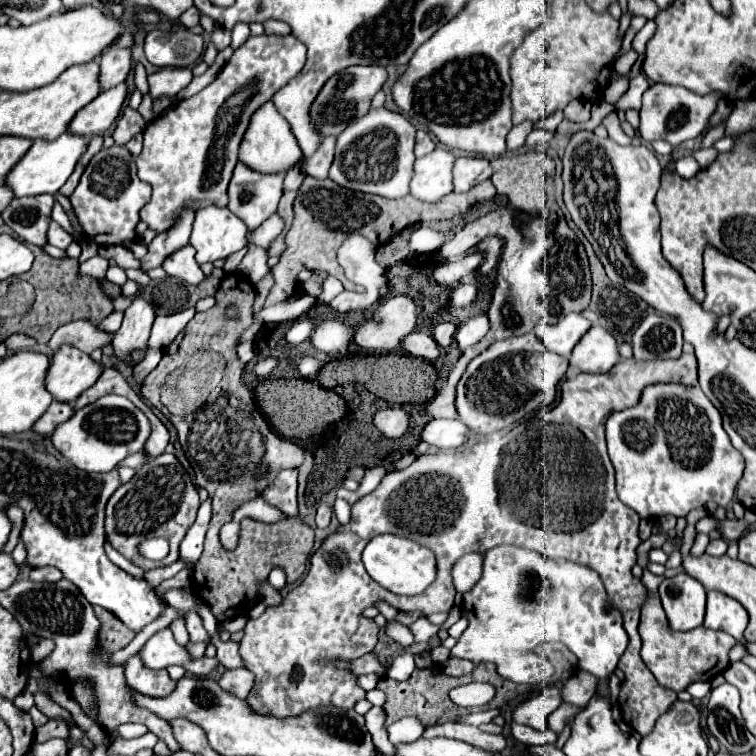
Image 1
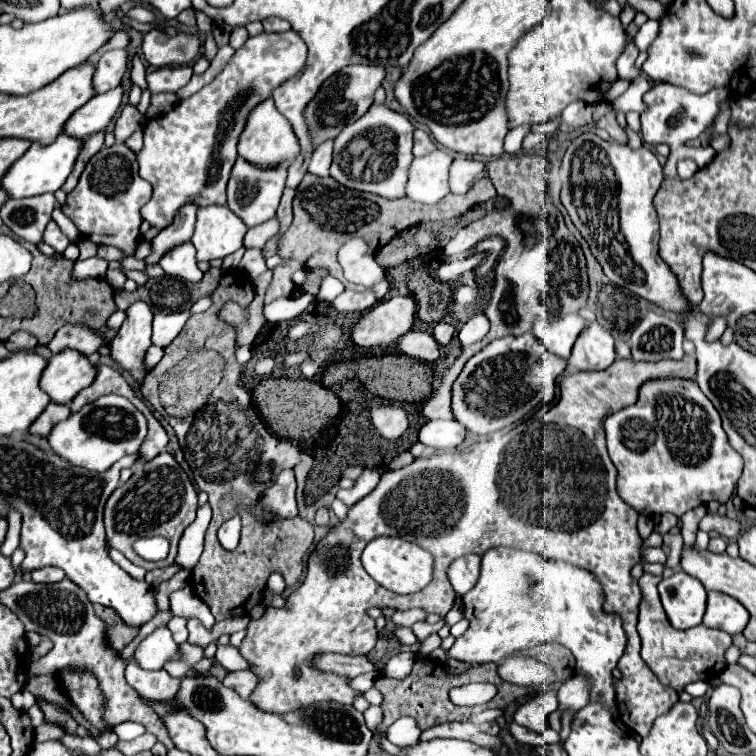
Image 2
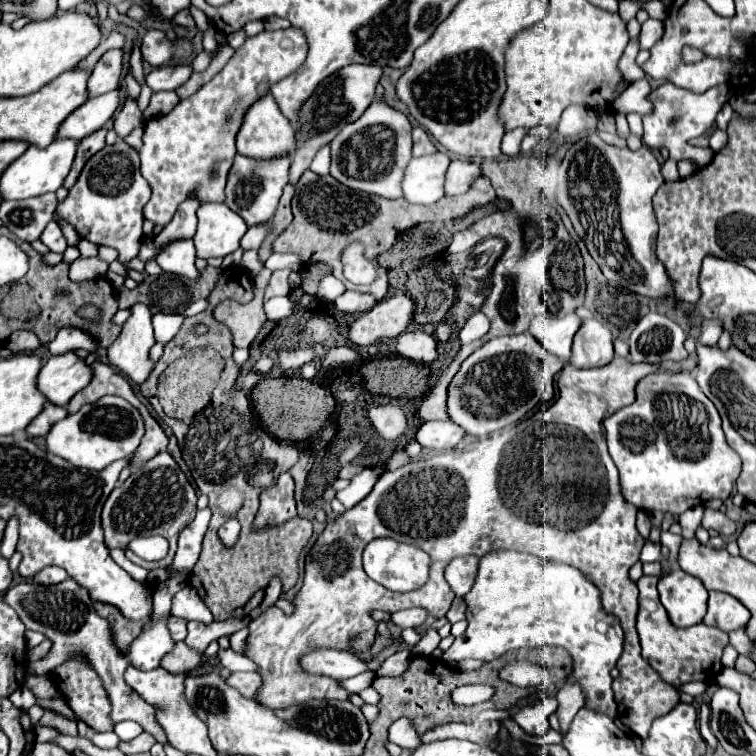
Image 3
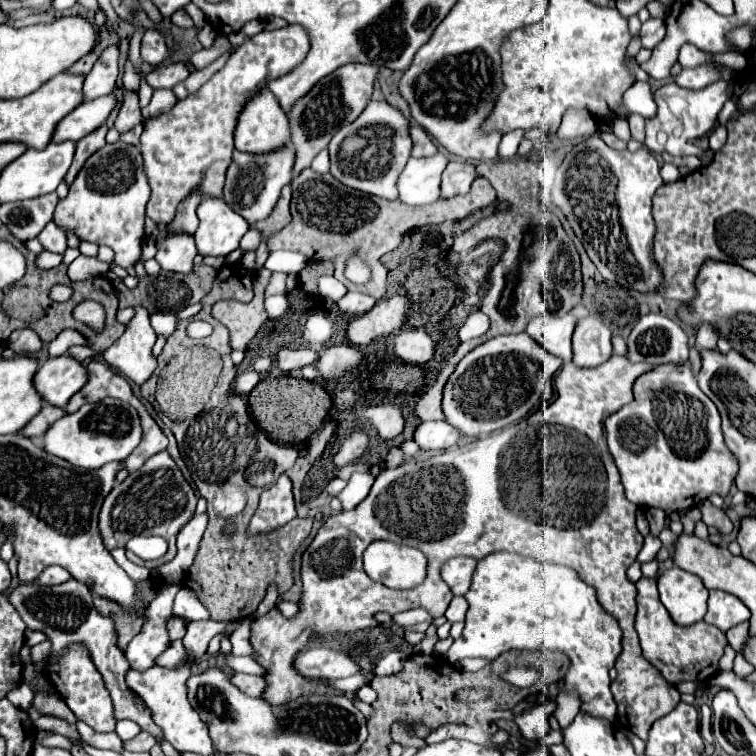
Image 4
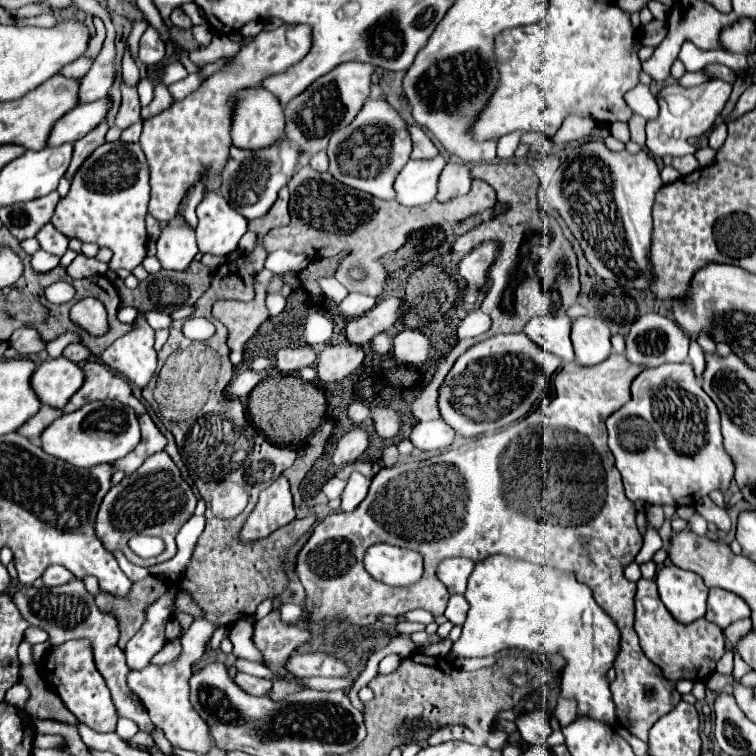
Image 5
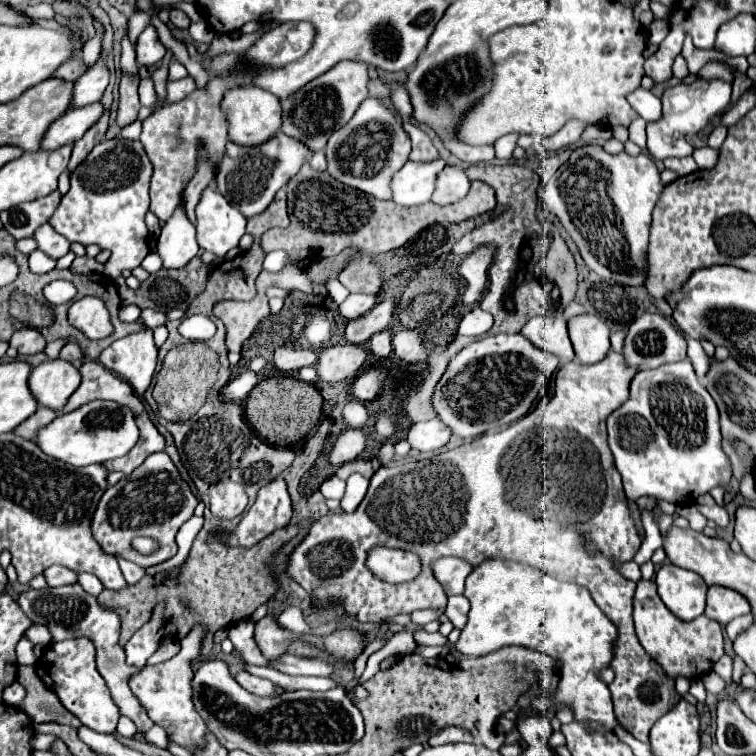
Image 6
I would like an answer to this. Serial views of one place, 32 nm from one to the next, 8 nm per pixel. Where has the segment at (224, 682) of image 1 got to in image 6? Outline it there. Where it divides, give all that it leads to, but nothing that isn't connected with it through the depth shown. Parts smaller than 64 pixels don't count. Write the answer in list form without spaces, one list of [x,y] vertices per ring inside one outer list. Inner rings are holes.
[[[240,672],[240,674],[236,676],[236,682],[238,682],[244,690],[248,690],[248,692],[252,692],[252,694],[256,694],[256,696],[272,696],[272,694],[276,692],[276,686],[274,686],[270,680],[258,678],[258,676],[248,674],[248,672]]]

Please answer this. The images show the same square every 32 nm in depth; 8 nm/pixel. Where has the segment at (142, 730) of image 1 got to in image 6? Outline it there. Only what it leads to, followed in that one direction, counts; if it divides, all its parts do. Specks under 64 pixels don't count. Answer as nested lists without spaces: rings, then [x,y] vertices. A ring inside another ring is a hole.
[[[120,716],[120,720],[118,720],[118,732],[122,736],[126,736],[126,738],[132,738],[136,734],[136,726],[134,726],[134,722],[130,718]]]

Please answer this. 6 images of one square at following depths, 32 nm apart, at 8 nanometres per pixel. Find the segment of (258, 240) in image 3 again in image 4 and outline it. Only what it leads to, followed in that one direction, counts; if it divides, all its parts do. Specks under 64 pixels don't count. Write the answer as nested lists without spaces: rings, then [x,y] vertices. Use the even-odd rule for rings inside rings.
[[[248,230],[246,234],[244,234],[244,238],[240,240],[240,248],[242,250],[256,250],[258,248],[258,244],[260,244],[260,232],[258,230]]]

